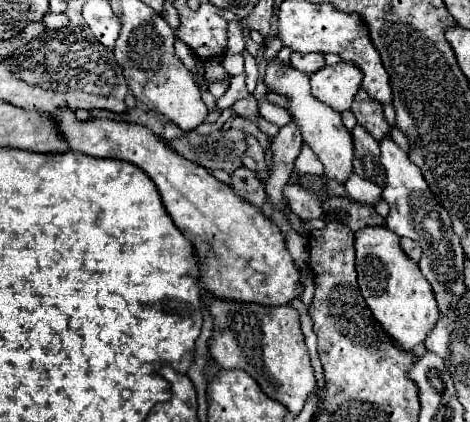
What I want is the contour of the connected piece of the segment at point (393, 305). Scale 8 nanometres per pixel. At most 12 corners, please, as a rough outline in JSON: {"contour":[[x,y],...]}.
{"contour":[[387,227],[355,231],[355,269],[375,319],[403,349],[439,307]]}

